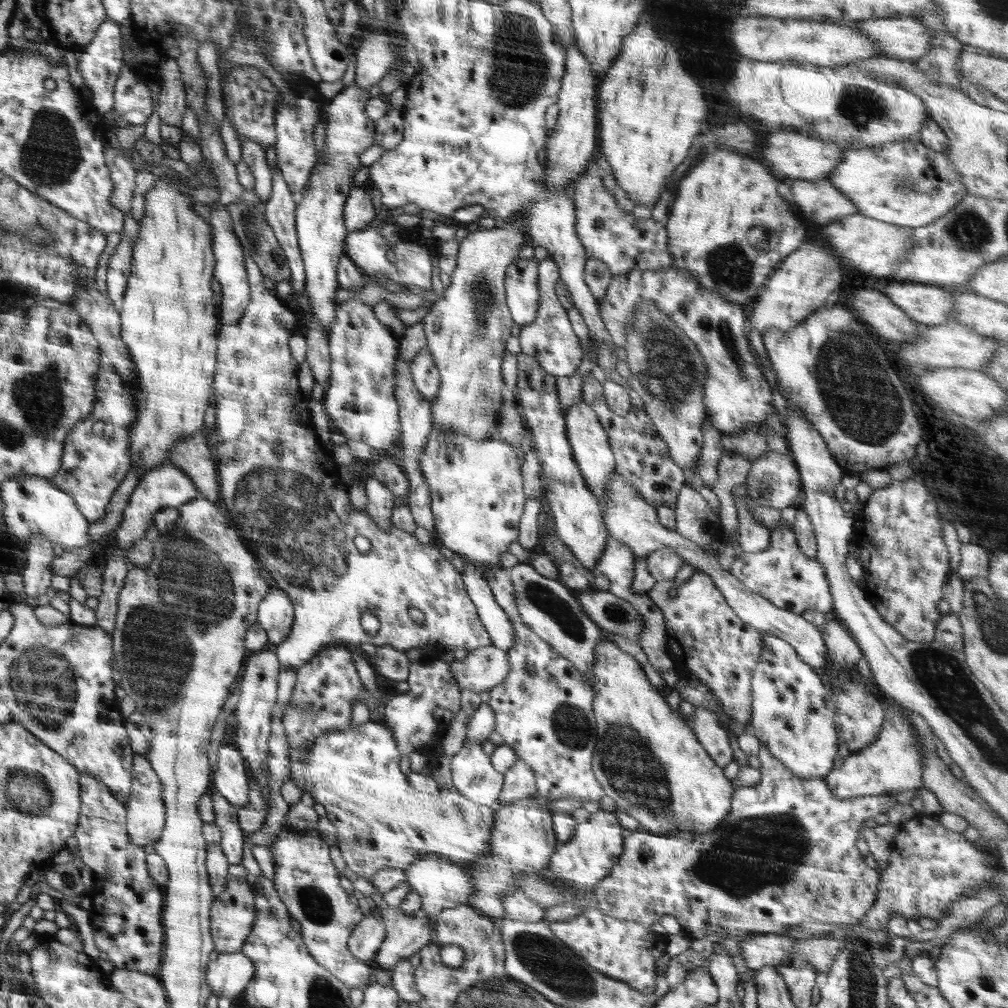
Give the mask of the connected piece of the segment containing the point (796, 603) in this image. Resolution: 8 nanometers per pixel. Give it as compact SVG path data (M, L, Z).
M781 519L771 530L768 546L762 552L743 553L732 562L730 573L748 590L752 590L754 594L760 594L762 598L766 598L778 608L792 611L796 615L804 614L808 608L831 615L833 600L830 581L824 573L824 565L817 558L806 557L802 553L796 535L788 525Z

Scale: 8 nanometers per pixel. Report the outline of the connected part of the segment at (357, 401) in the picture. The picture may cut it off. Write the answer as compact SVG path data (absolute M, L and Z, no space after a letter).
M348 300L335 306L329 337L329 388L322 402L333 428L347 439L390 449L401 434L400 407L394 394L399 350L399 337L378 321L370 304Z

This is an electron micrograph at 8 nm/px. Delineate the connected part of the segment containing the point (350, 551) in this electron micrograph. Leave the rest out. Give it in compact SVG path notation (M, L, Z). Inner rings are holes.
M245 252L245 264L248 274L250 286L250 305L245 309L244 315L236 325L221 325L217 333L217 354L215 376L213 379L213 398L216 401L216 418L217 418L217 434L219 442L216 454L213 454L219 471L219 496L221 497L222 509L227 514L228 521L238 530L239 536L248 546L248 550L258 560L258 567L268 577L274 578L272 585L282 589L288 598L292 601L294 608L294 624L292 631L288 637L278 646L274 647L281 668L286 670L297 670L307 663L318 651L325 646L333 644L347 645L358 647L364 642L374 644L376 647L384 645L391 646L399 651L406 652L406 649L418 647L436 648L437 652L443 653L454 648L464 648L471 651L474 649L484 648L486 645L492 645L490 635L484 628L482 621L479 619L475 604L468 596L463 576L452 565L452 561L446 559L441 553L440 547L436 543L424 545L418 541L414 533L410 533L396 525L390 523L390 529L384 531L380 529L377 523L369 516L366 507L356 509L350 503L350 495L348 495L349 485L342 480L339 473L340 466L334 461L334 456L327 448L324 449L318 440L318 434L315 431L314 421L312 421L312 412L308 406L310 397L302 392L298 381L298 363L290 355L290 338L294 335L294 326L296 326L295 311L289 307L287 303L282 301L276 294L266 289L264 286L263 275L259 272L258 266L248 257ZM410 608L418 608L424 614L425 620L423 625L417 625L412 621L412 617L408 614ZM364 612L374 614L380 621L380 628L377 635L370 636L364 631L360 625L360 618Z

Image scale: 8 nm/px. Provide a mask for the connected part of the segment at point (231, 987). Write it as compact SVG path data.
M242 951L219 953L216 960L208 962L206 981L212 987L212 994L218 998L223 996L236 998L248 982L254 978L256 969L252 960Z

